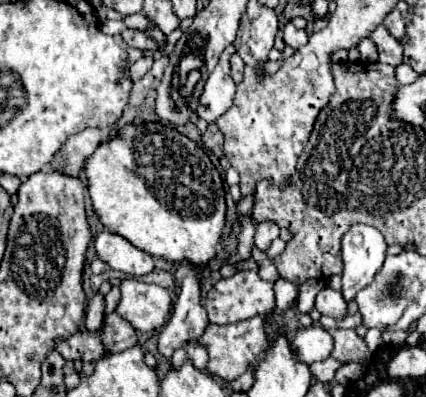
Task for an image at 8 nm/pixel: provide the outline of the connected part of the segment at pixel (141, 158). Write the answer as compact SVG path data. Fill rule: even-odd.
M160 121L128 123L116 129L114 137L100 141L96 151L84 161L84 177L100 223L108 231L128 239L134 247L166 261L192 261L196 267L204 267L216 257L214 247L220 241L226 217L224 185L208 155L186 135Z

